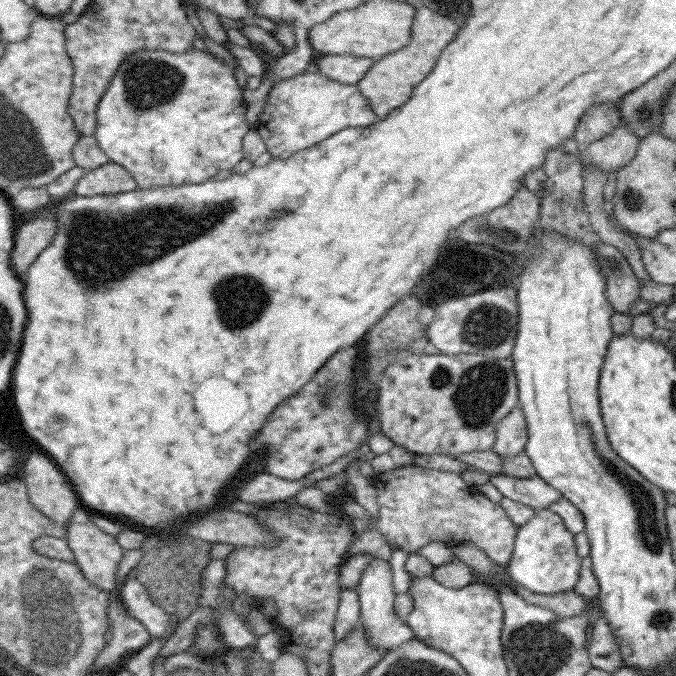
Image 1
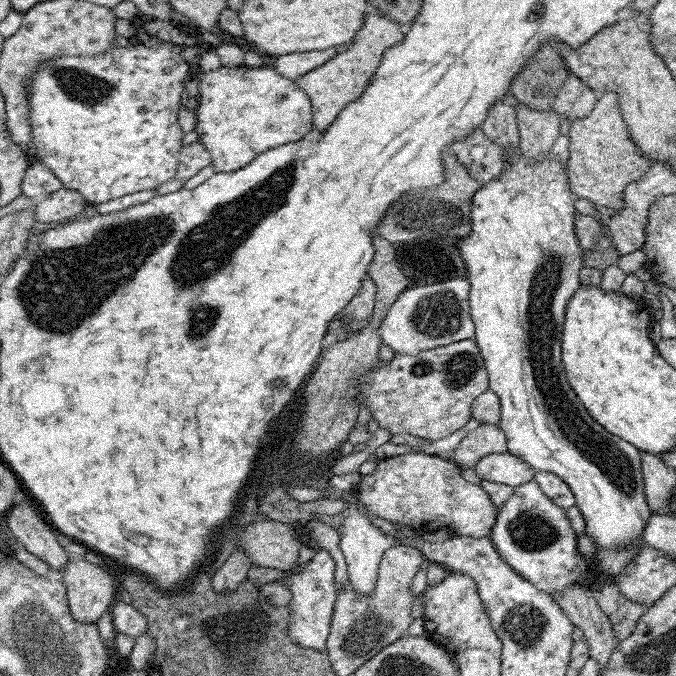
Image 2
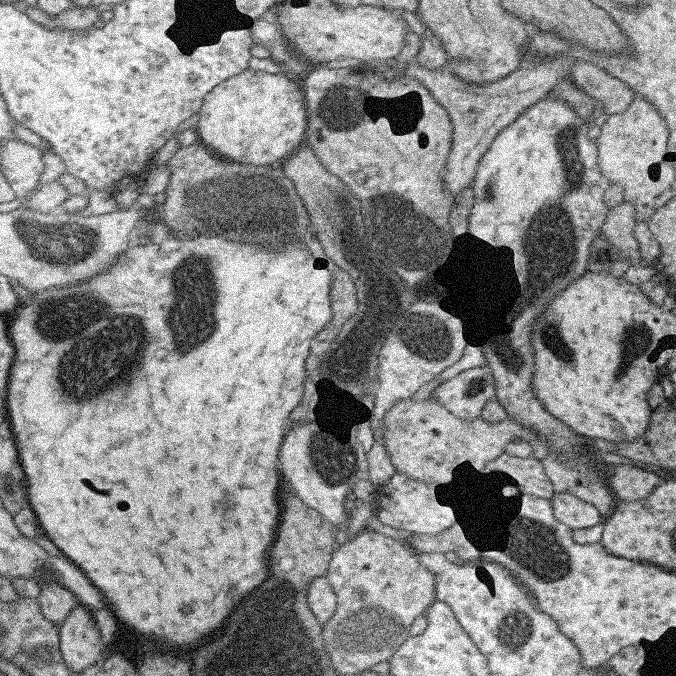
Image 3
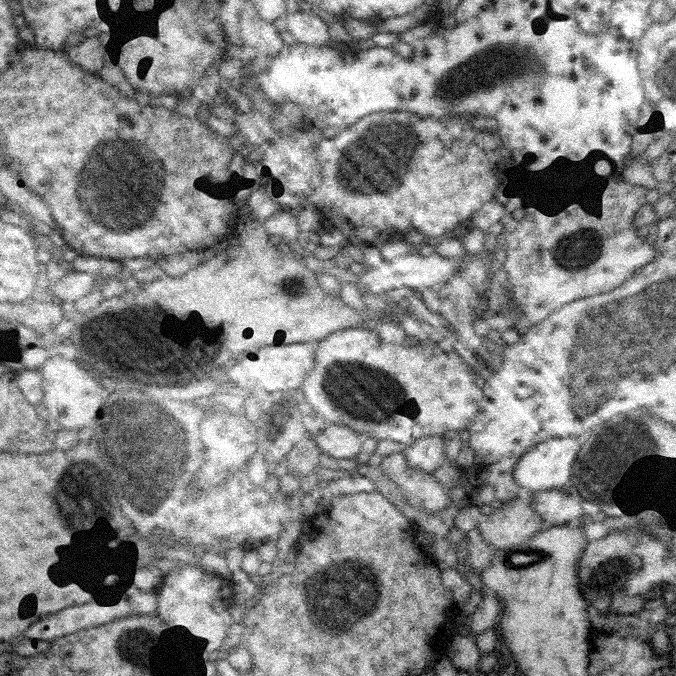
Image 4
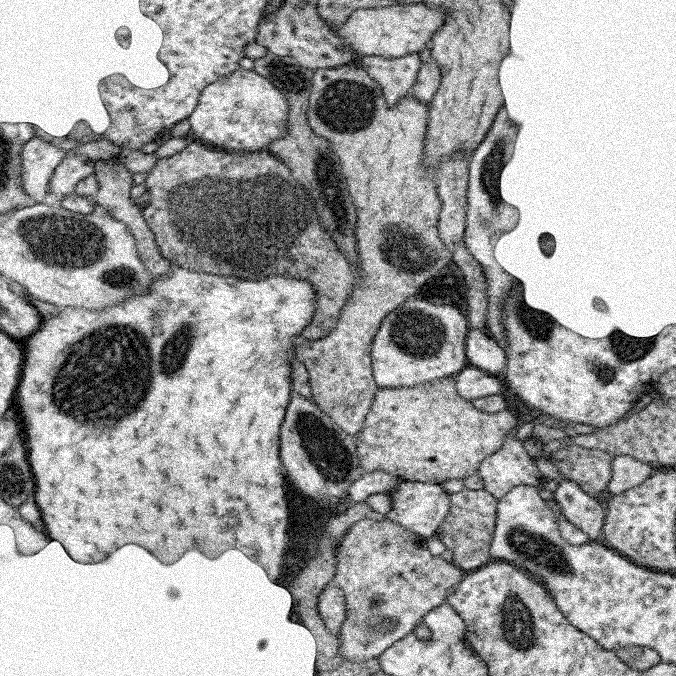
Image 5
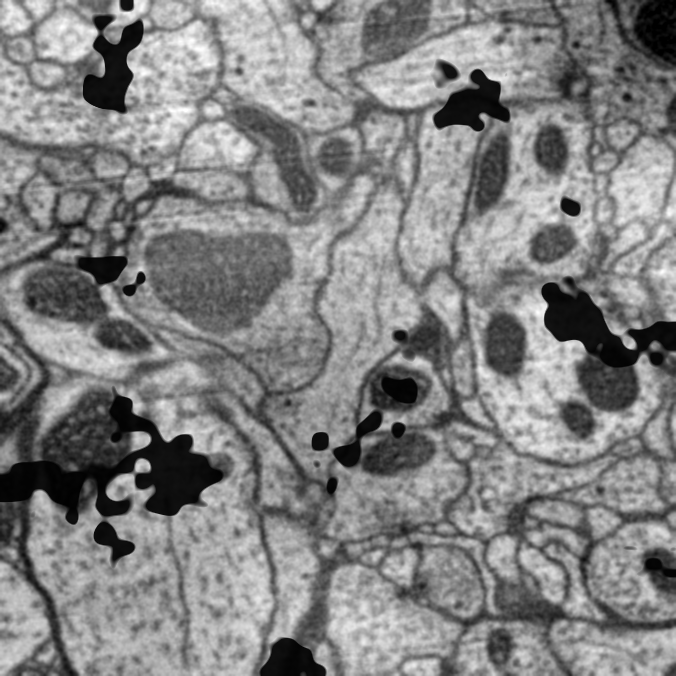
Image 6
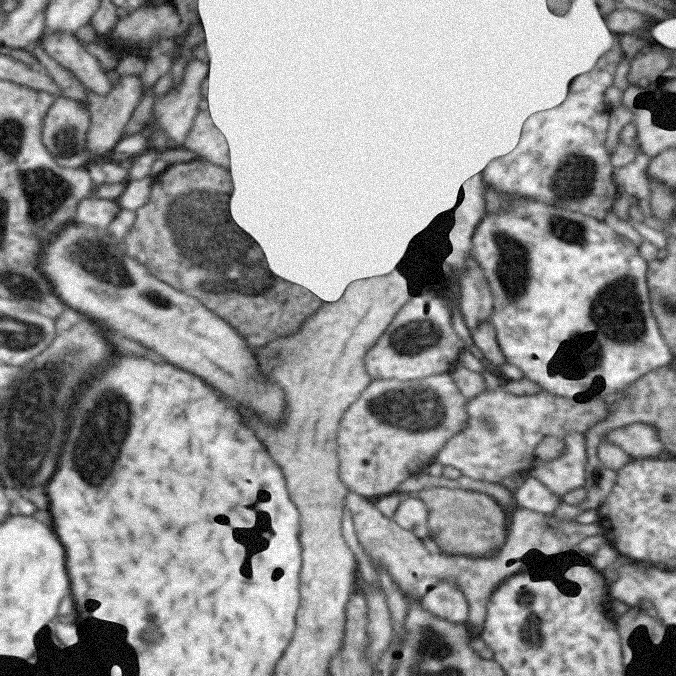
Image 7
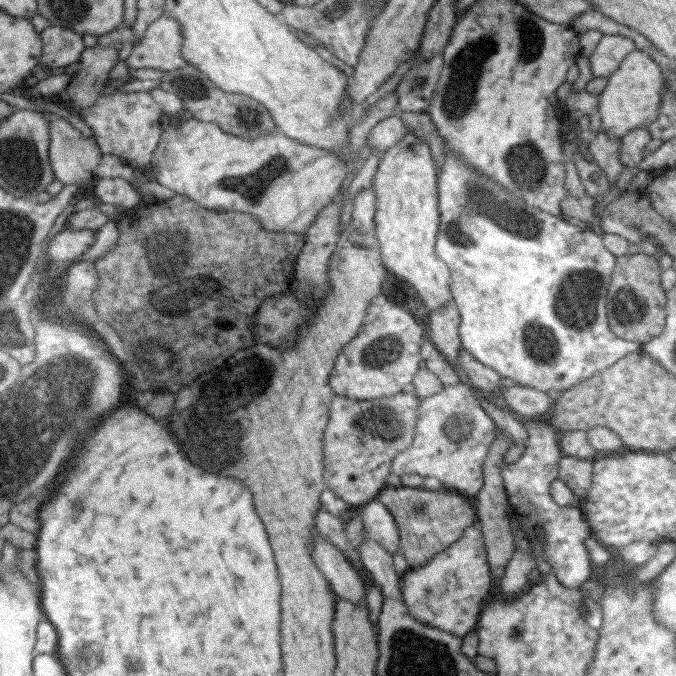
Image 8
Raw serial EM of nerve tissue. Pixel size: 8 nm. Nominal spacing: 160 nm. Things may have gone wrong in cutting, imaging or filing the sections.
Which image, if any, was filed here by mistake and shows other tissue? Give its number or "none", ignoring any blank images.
4

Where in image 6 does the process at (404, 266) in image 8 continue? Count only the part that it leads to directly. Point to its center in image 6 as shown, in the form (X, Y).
(448, 133)

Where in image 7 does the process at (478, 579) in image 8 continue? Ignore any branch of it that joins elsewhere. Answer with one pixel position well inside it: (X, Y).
(444, 601)

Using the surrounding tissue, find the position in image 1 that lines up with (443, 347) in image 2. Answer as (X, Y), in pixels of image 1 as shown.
(475, 361)

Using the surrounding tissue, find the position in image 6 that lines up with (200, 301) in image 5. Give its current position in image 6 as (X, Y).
(184, 350)

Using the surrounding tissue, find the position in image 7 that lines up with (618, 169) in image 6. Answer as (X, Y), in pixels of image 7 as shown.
(632, 115)

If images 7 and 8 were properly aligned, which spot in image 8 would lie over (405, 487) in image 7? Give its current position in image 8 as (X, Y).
(382, 500)

